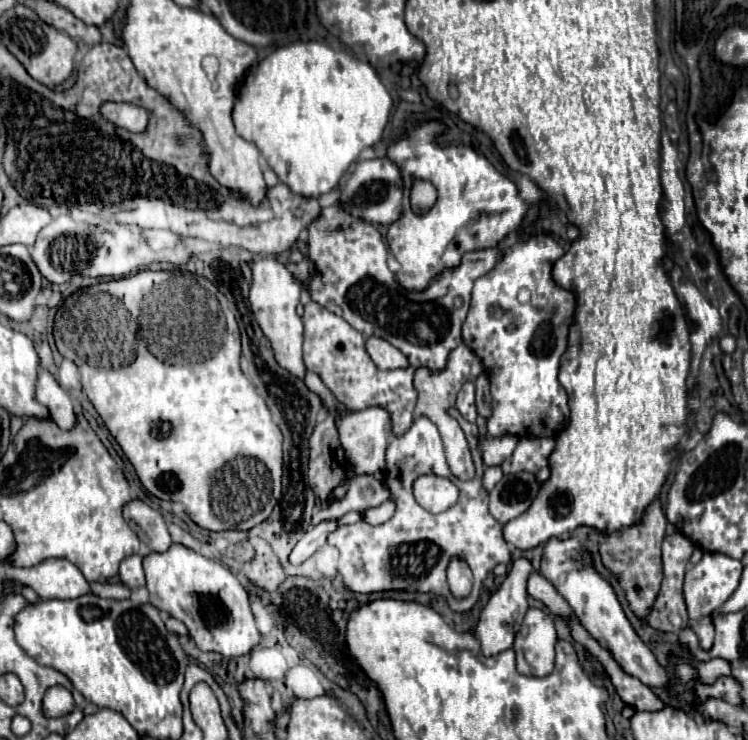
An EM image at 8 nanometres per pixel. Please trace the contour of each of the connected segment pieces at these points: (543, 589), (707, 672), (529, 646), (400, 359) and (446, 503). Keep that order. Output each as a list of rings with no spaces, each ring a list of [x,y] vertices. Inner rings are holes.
[[[533,571],[529,577],[529,583],[527,583],[527,591],[533,599],[543,601],[555,615],[563,615],[565,619],[569,619],[571,609],[567,607],[565,599],[555,591],[555,587],[545,577],[541,577],[539,573]]]
[[[715,657],[711,661],[699,663],[699,679],[703,683],[713,683],[719,675],[731,675],[731,663],[723,661],[721,657]]]
[[[527,609],[513,643],[519,673],[535,677],[549,675],[555,667],[555,643],[553,619],[541,609]]]
[[[381,337],[367,339],[367,353],[371,355],[373,363],[379,369],[405,369],[405,367],[409,367],[409,359],[397,347],[393,347],[389,341],[383,341]]]
[[[419,477],[413,485],[415,501],[429,513],[443,513],[451,505],[455,505],[455,501],[459,499],[459,489],[449,479],[441,479],[437,489],[433,485],[433,477]]]

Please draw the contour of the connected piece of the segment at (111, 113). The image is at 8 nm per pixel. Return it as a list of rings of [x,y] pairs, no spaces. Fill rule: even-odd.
[[[105,101],[101,105],[101,115],[113,125],[119,125],[121,129],[131,129],[131,133],[143,133],[151,117],[151,113],[147,113],[147,109],[139,105],[115,103],[115,101]]]

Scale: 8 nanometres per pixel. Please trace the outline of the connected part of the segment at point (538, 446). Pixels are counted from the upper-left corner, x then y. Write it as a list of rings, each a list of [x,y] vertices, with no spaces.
[[[521,439],[513,455],[503,461],[503,473],[531,471],[537,473],[541,467],[549,465],[549,457],[555,449],[555,439]]]

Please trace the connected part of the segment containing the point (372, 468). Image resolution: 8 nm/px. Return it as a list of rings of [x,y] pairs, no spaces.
[[[371,407],[371,409],[363,409],[363,411],[337,411],[337,425],[339,425],[339,441],[345,449],[347,461],[351,465],[353,471],[359,473],[369,473],[375,479],[383,479],[383,471],[385,471],[385,449],[387,449],[387,441],[391,437],[391,421],[389,421],[389,413],[381,407]]]

